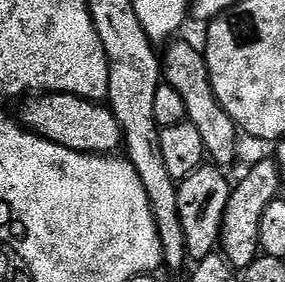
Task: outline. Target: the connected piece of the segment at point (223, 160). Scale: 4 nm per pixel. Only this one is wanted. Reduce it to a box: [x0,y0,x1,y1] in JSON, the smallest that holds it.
[162,40,239,169]

